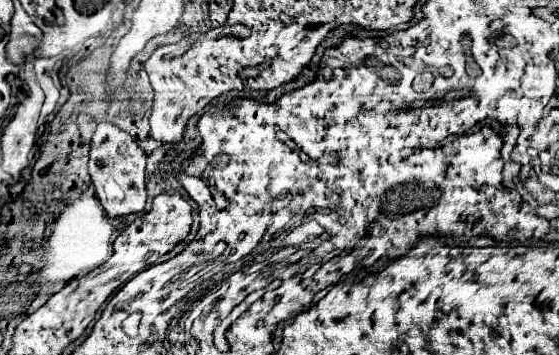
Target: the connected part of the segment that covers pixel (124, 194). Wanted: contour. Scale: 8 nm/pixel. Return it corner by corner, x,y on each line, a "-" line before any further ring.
100,122
92,144
90,144
90,162
88,170
92,176
92,182
96,186
98,198
108,212
108,216
118,218
118,216
128,216
128,214
138,214
146,206
148,198
146,192
146,166
148,166
148,156
144,148
140,148
132,138
128,138
126,132
122,132
118,126

